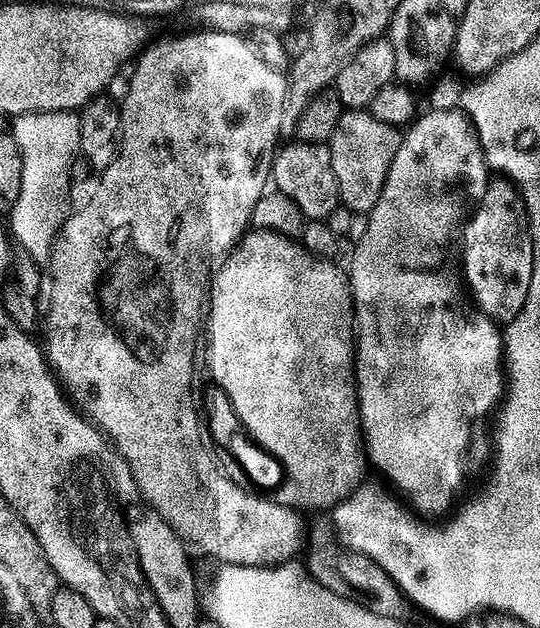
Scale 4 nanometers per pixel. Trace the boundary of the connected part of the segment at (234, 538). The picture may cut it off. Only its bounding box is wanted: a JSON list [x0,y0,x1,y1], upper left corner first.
[49,28,303,566]

